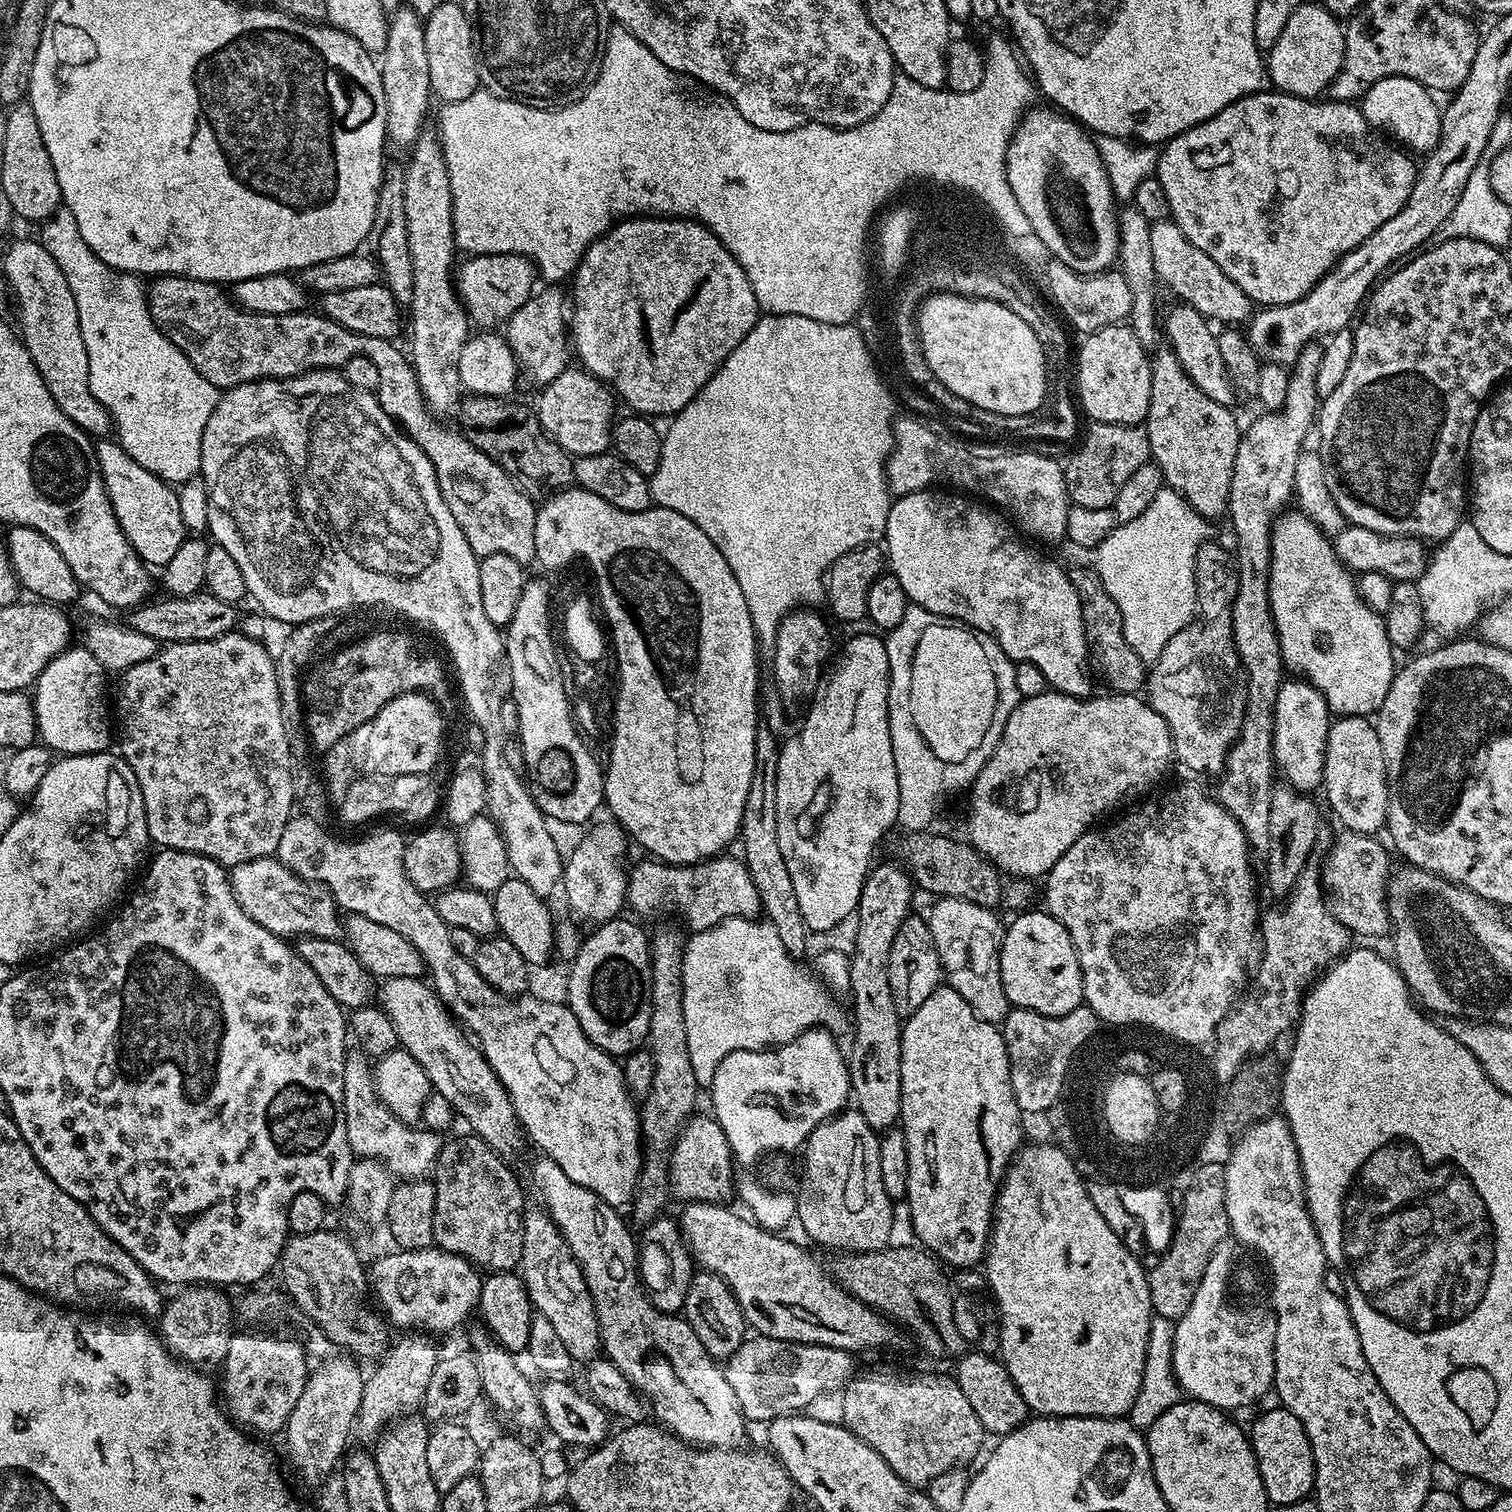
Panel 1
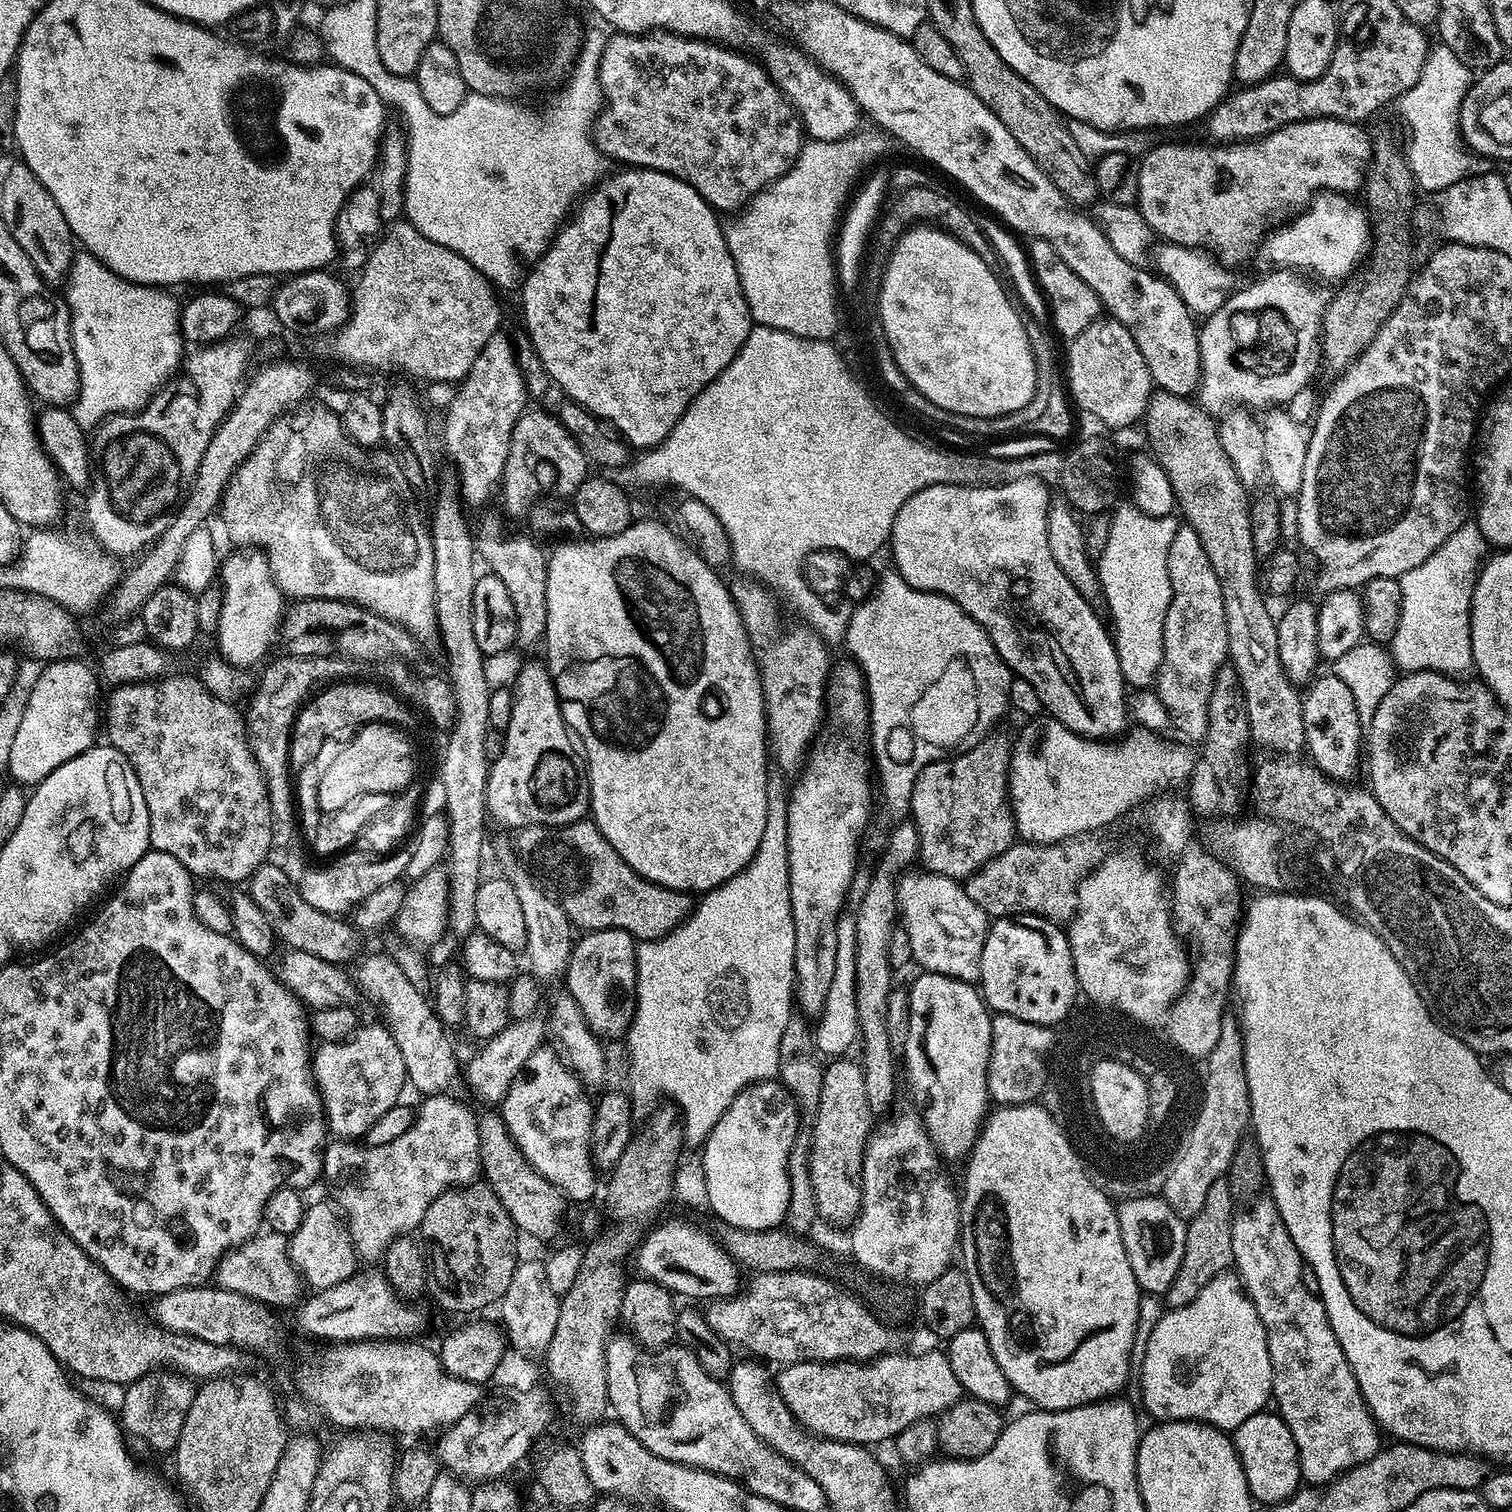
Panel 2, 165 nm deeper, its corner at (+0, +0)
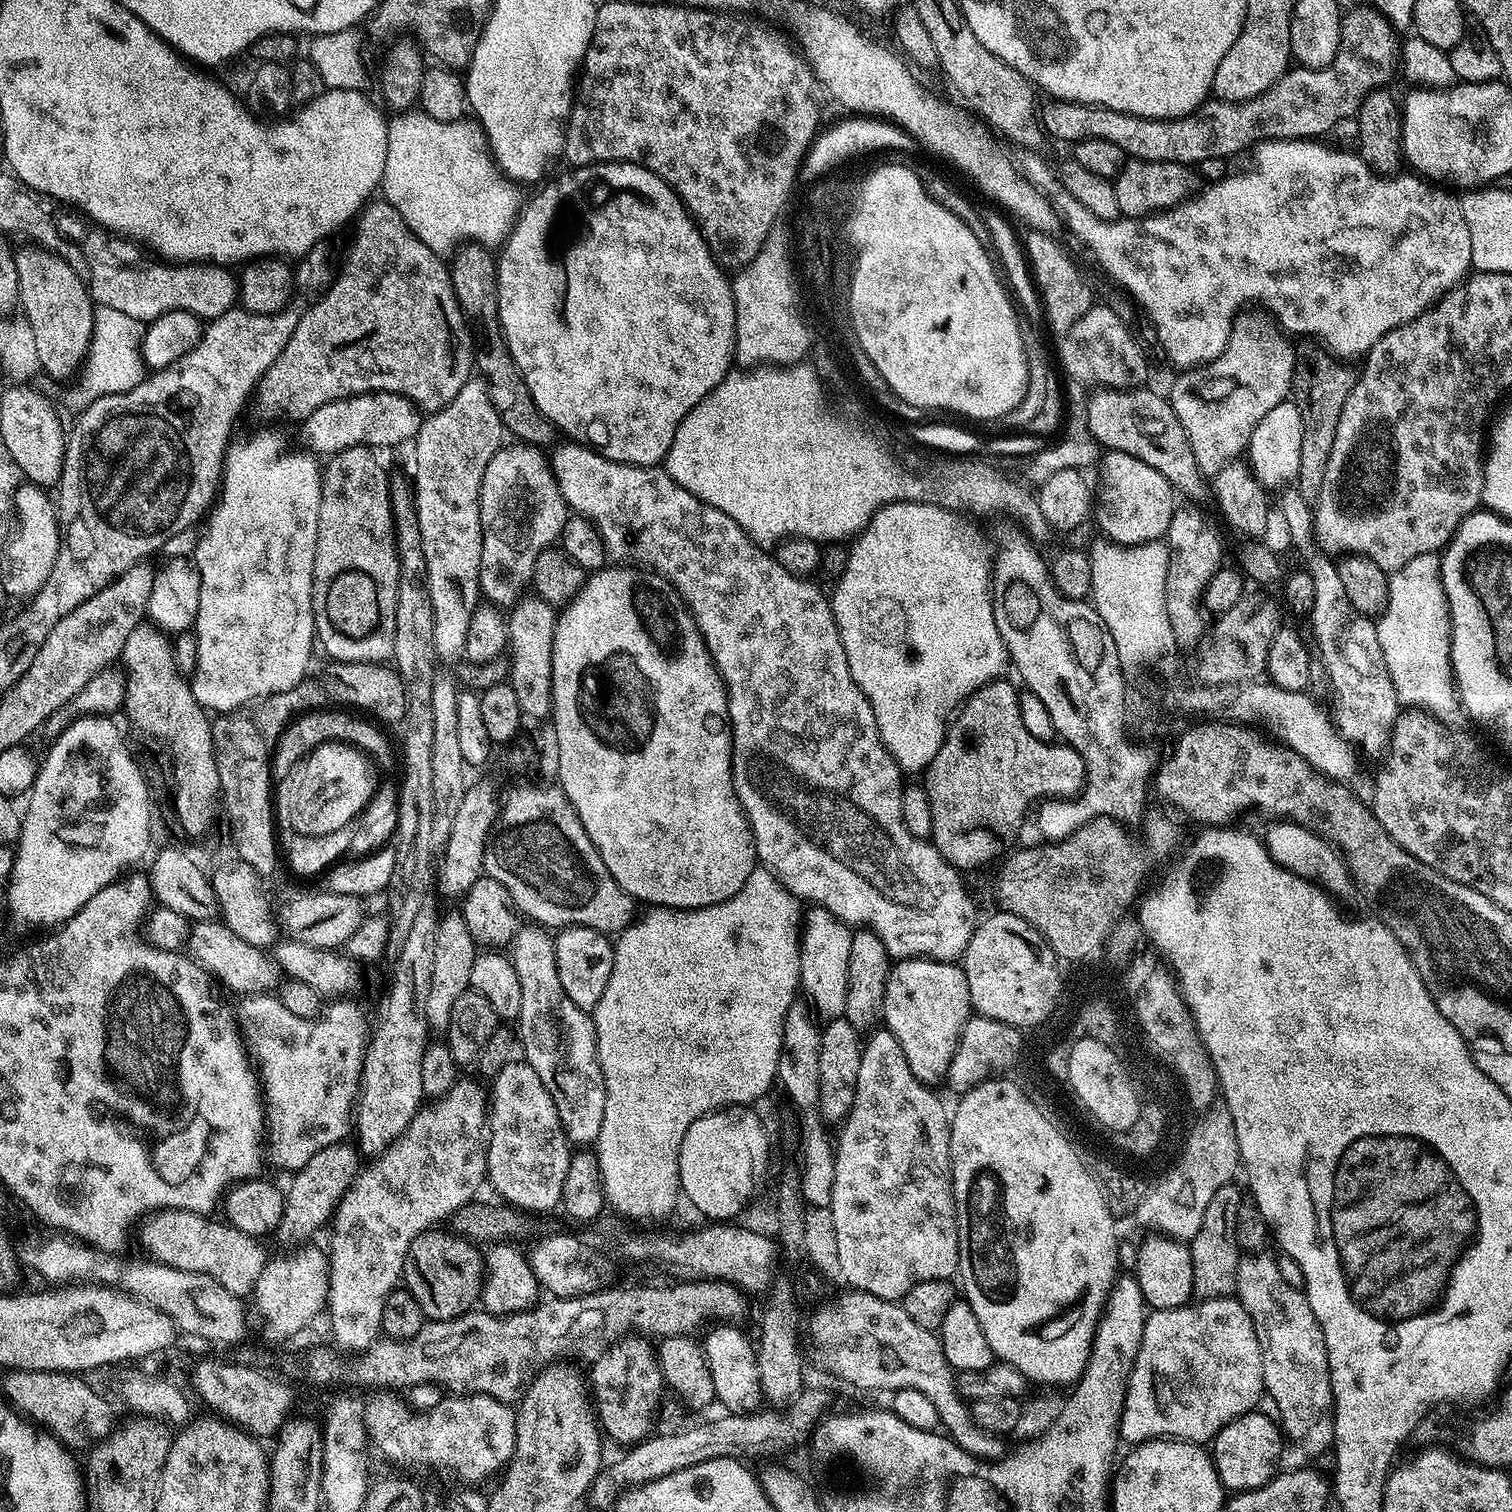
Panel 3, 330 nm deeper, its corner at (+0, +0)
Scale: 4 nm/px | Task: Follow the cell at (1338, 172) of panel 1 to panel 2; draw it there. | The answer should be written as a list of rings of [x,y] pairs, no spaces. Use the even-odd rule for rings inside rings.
[[[1316,118],[1287,124],[1256,140],[1241,140],[1235,144],[1160,144],[1157,148],[1155,145],[1138,160],[1140,173],[1135,207],[1161,241],[1207,249],[1221,264],[1233,266],[1251,254],[1252,247],[1261,243],[1273,222],[1311,204],[1321,190],[1359,193],[1372,160],[1372,142],[1373,137],[1368,136],[1359,123]]]

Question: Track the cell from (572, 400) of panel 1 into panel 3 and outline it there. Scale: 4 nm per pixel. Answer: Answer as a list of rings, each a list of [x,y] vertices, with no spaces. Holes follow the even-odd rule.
[[[519,442],[513,448],[501,446],[490,460],[482,477],[480,513],[482,514],[482,562],[480,563],[480,595],[487,603],[508,610],[525,599],[532,588],[532,571],[538,556],[559,541],[570,509],[558,490],[549,457],[541,449]]]

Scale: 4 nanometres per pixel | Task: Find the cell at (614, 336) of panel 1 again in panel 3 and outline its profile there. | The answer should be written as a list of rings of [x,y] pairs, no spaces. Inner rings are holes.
[[[611,162],[585,164],[573,172],[576,172],[573,176],[549,179],[543,185],[545,188],[525,208],[523,205],[512,225],[512,232],[499,249],[496,281],[500,330],[510,350],[510,358],[514,358],[516,368],[530,390],[534,406],[538,406],[557,433],[564,435],[565,432],[569,441],[591,445],[608,460],[650,468],[667,457],[670,442],[674,442],[674,434],[682,418],[686,418],[686,414],[690,414],[690,410],[694,410],[694,406],[698,406],[706,394],[717,388],[733,367],[736,303],[732,297],[732,286],[729,277],[724,277],[725,269],[708,248],[679,194],[658,173],[652,173],[638,164]]]

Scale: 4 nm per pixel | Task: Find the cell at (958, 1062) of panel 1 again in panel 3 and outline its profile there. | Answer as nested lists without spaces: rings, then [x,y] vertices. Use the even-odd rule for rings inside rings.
[[[904,958],[891,965],[885,982],[882,1020],[888,1023],[887,1031],[898,1038],[910,1070],[925,1084],[932,1086],[935,1080],[947,1077],[960,1032],[973,1012],[966,974],[959,963]]]

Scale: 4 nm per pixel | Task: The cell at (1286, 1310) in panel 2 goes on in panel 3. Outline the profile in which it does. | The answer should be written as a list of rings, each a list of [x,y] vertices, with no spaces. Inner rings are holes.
[[[1252,1254],[1241,1259],[1236,1279],[1236,1296],[1250,1314],[1262,1350],[1264,1390],[1278,1402],[1279,1421],[1287,1439],[1301,1444],[1308,1452],[1324,1452],[1334,1444],[1332,1387],[1328,1369],[1328,1351],[1310,1310],[1307,1295],[1294,1289],[1282,1278],[1276,1260],[1265,1254]]]

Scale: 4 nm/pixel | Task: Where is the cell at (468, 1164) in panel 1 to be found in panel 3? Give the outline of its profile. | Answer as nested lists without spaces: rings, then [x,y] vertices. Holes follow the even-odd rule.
[[[429,1230],[418,1234],[414,1242],[410,1242],[410,1250],[406,1254],[404,1263],[404,1275],[402,1277],[403,1287],[422,1306],[422,1314],[429,1320],[453,1320],[455,1316],[463,1316],[465,1312],[473,1307],[472,1304],[481,1299],[482,1283],[485,1278],[484,1257],[481,1249],[471,1240],[463,1236],[453,1234],[451,1231],[436,1232],[440,1230]]]

